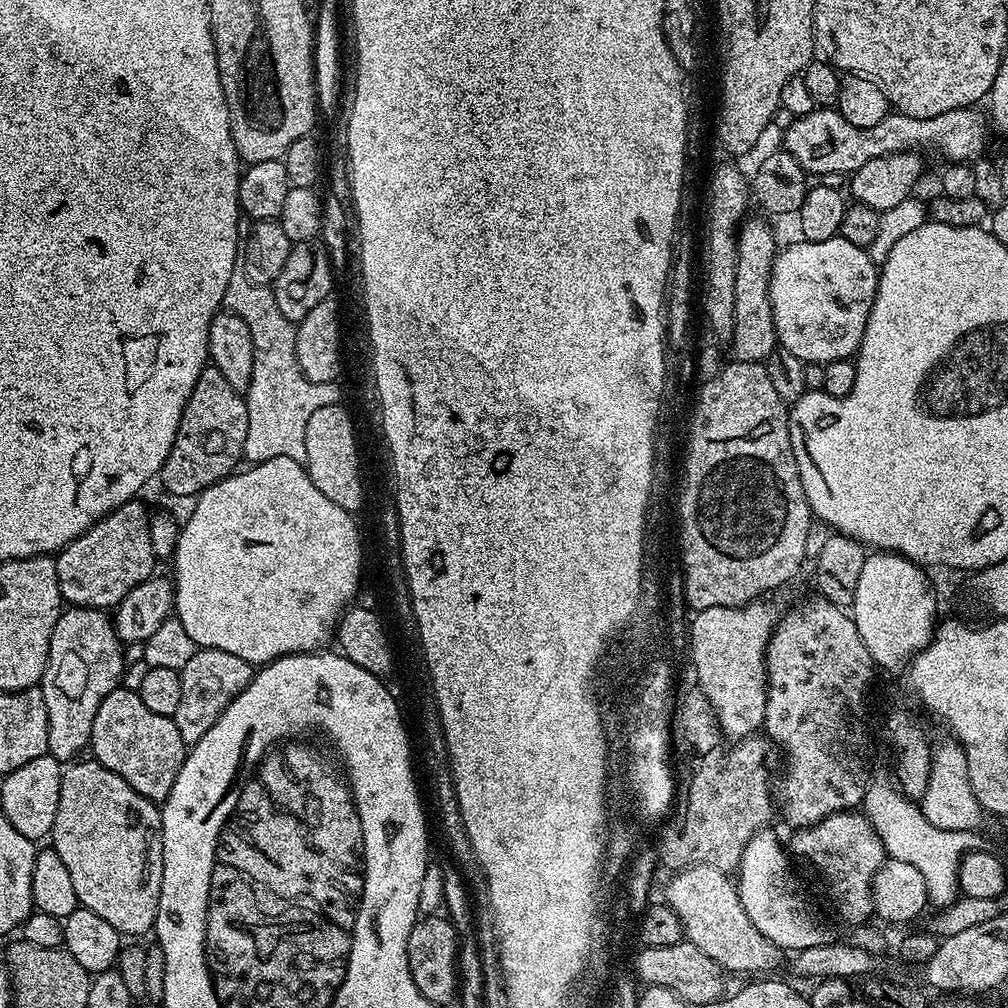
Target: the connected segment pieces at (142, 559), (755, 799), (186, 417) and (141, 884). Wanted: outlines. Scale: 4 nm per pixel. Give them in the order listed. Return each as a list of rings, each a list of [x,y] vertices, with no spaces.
[[[140,498],[127,500],[121,508],[115,508],[110,515],[90,526],[90,530],[83,532],[74,542],[67,544],[55,557],[60,599],[65,605],[101,610],[115,609],[120,600],[126,598],[126,594],[130,594],[134,586],[138,586],[138,582],[146,582],[154,575],[155,568],[152,567],[157,567],[158,561],[150,546],[150,508],[142,501]]]
[[[693,690],[684,701],[682,699],[675,705],[675,715],[672,717],[672,740],[671,747],[678,753],[684,761],[678,766],[678,799],[674,804],[674,811],[671,813],[670,819],[661,827],[664,828],[660,832],[660,844],[658,843],[658,860],[661,865],[664,864],[671,870],[679,870],[682,868],[691,868],[693,864],[705,864],[706,866],[714,866],[721,868],[726,873],[731,873],[733,870],[739,869],[740,859],[743,856],[743,851],[746,850],[746,844],[754,838],[754,834],[760,831],[769,823],[768,819],[772,816],[772,808],[774,812],[774,784],[768,781],[768,759],[774,752],[774,745],[767,735],[757,734],[754,736],[747,736],[745,740],[733,743],[731,746],[726,739],[724,731],[720,729],[720,723],[716,721],[716,714],[710,702],[706,698],[706,694],[699,690]]]
[[[205,366],[198,382],[194,382],[194,391],[186,402],[186,410],[182,410],[182,422],[178,422],[178,434],[174,438],[174,446],[166,458],[166,462],[160,468],[159,483],[164,483],[164,488],[172,496],[189,496],[195,498],[205,492],[210,486],[214,486],[219,480],[225,480],[237,471],[239,461],[243,461],[244,447],[247,438],[247,402],[245,397],[226,378],[222,378],[221,372],[211,366]]]
[[[94,758],[72,762],[64,768],[62,790],[58,798],[58,814],[54,814],[54,826],[50,833],[50,846],[62,858],[70,879],[74,882],[74,894],[78,894],[80,907],[98,914],[124,938],[144,938],[156,926],[158,898],[162,890],[164,869],[164,827],[160,821],[161,809],[157,801],[148,800],[130,782],[118,778],[114,770],[106,770]]]

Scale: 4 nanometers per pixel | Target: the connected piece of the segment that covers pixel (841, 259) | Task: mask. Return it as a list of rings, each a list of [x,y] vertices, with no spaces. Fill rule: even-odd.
[[[840,236],[826,242],[810,242],[803,238],[797,241],[797,244],[789,248],[781,247],[777,251],[772,267],[770,302],[779,347],[790,350],[794,358],[804,362],[825,365],[839,360],[852,360],[860,351],[862,334],[874,306],[878,266],[870,262],[865,249],[854,246],[854,242],[846,242]]]

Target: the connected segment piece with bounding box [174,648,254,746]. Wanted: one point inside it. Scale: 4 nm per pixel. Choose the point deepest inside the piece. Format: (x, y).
(212, 679)

